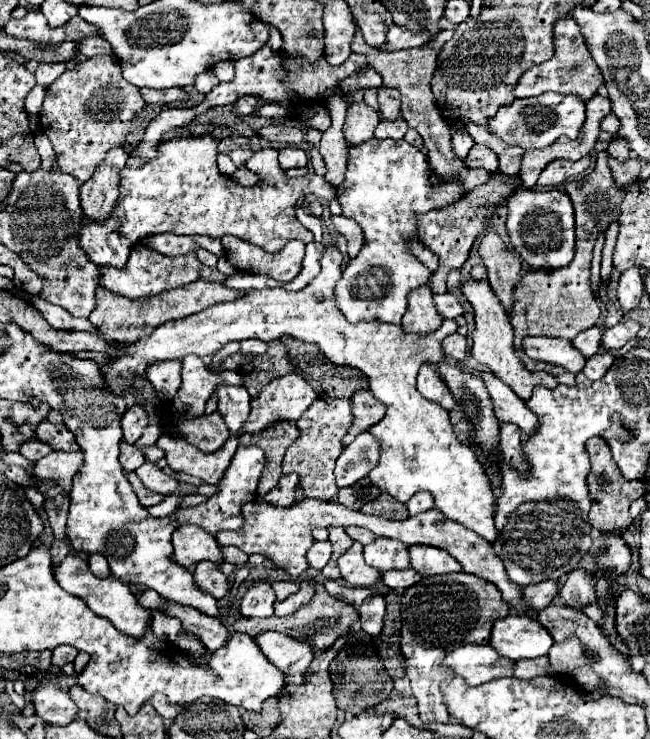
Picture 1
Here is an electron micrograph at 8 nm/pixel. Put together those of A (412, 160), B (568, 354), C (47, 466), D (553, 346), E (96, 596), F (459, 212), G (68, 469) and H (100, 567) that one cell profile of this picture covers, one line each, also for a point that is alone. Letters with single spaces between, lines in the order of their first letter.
A
B D
C G
E
F
H

